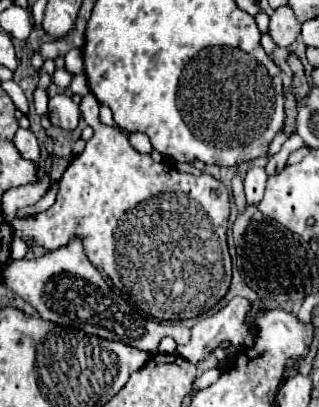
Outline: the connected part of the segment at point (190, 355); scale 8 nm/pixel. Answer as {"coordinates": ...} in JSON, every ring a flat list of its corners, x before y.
{"coordinates":[[233,298,217,314,199,320,191,328,191,342,187,346,177,346,177,354,193,364,207,358,221,342,231,342,237,348,253,344,253,330,245,322,251,304,247,298]]}

